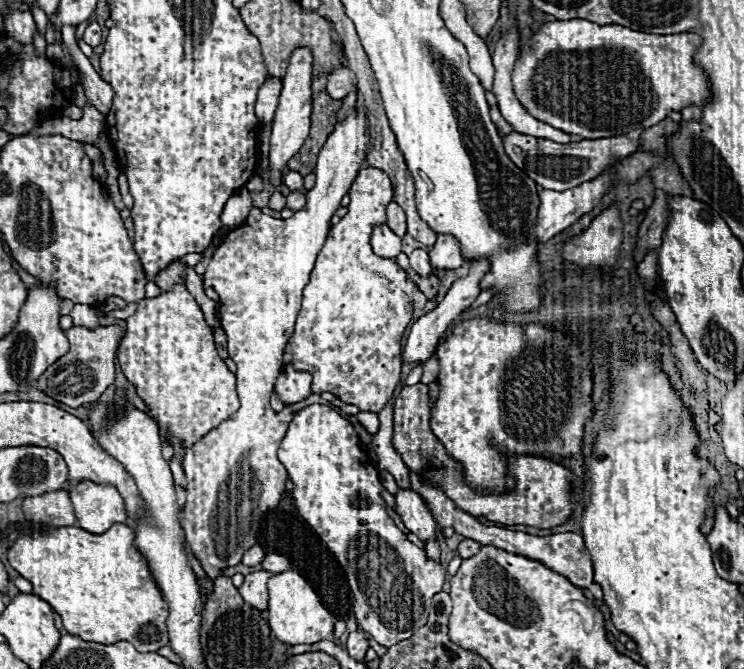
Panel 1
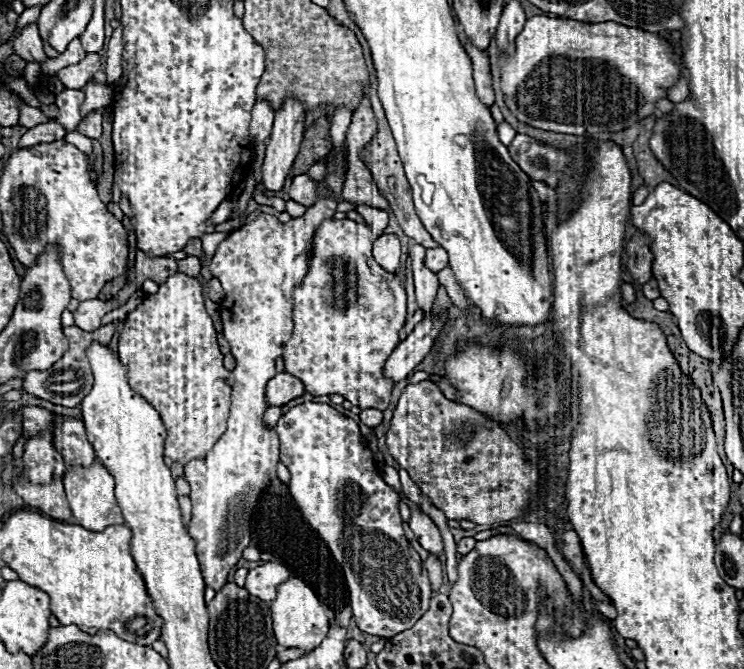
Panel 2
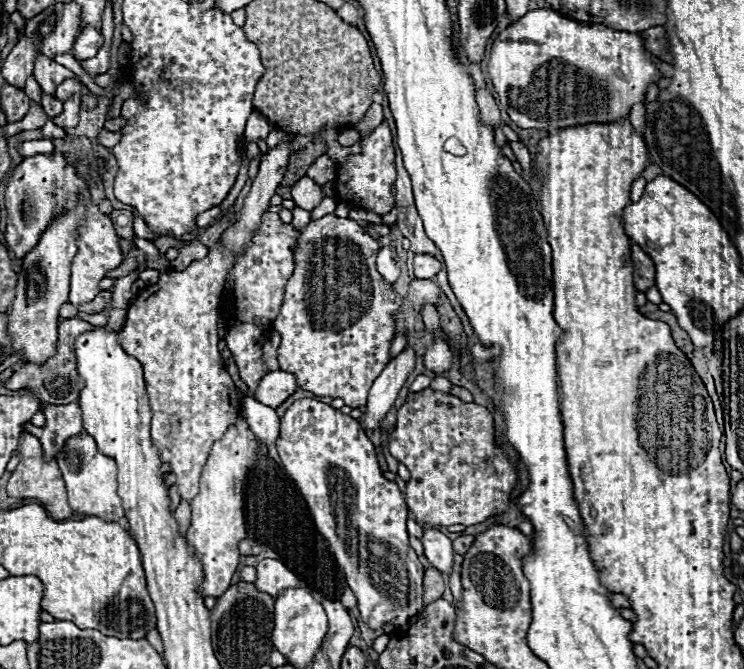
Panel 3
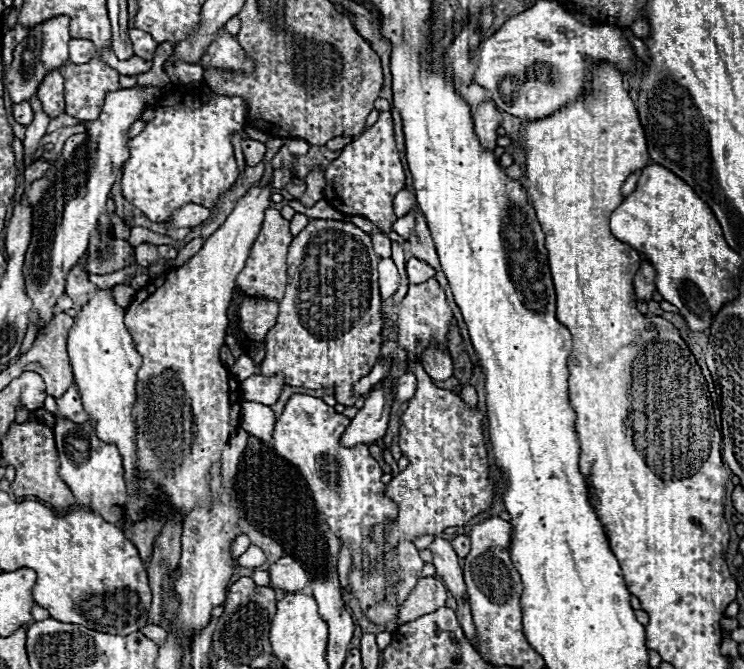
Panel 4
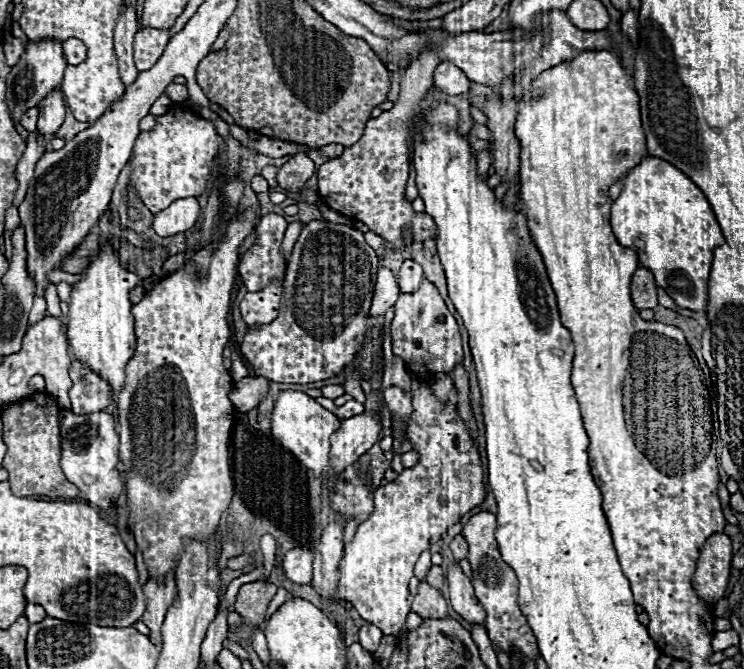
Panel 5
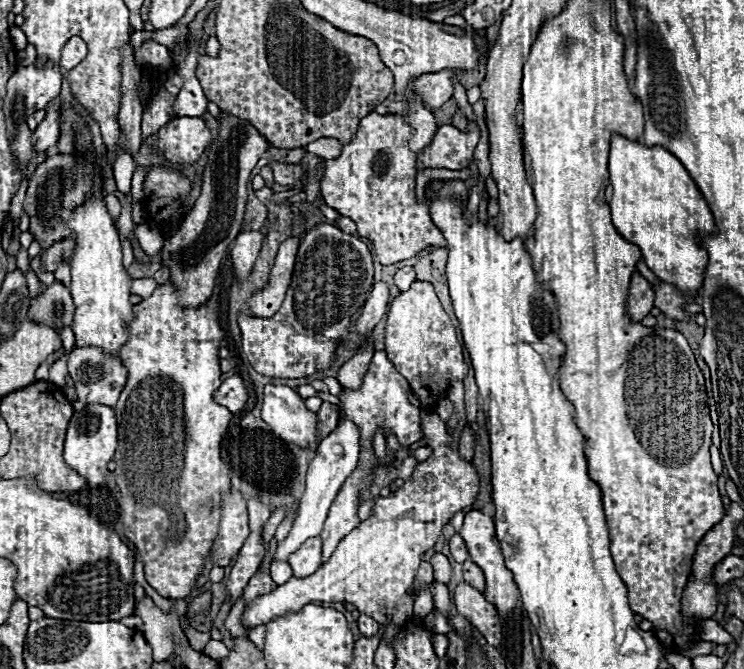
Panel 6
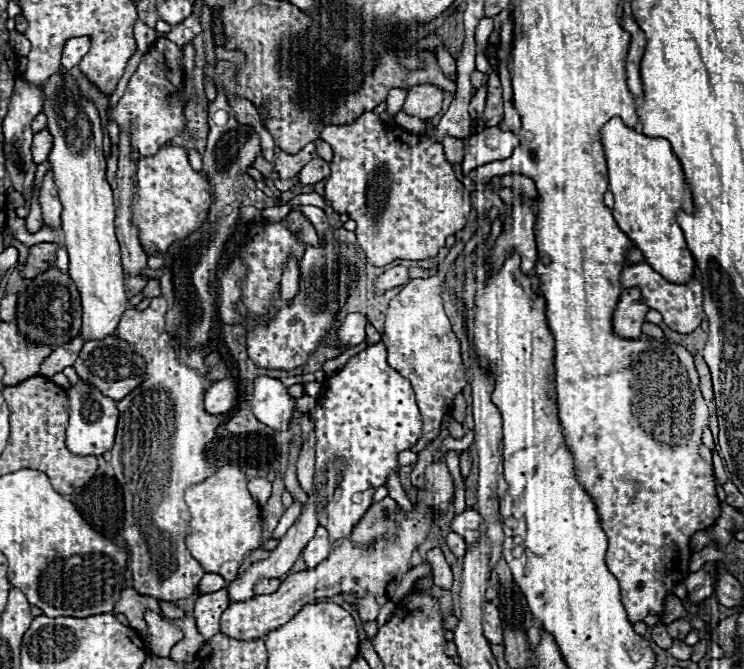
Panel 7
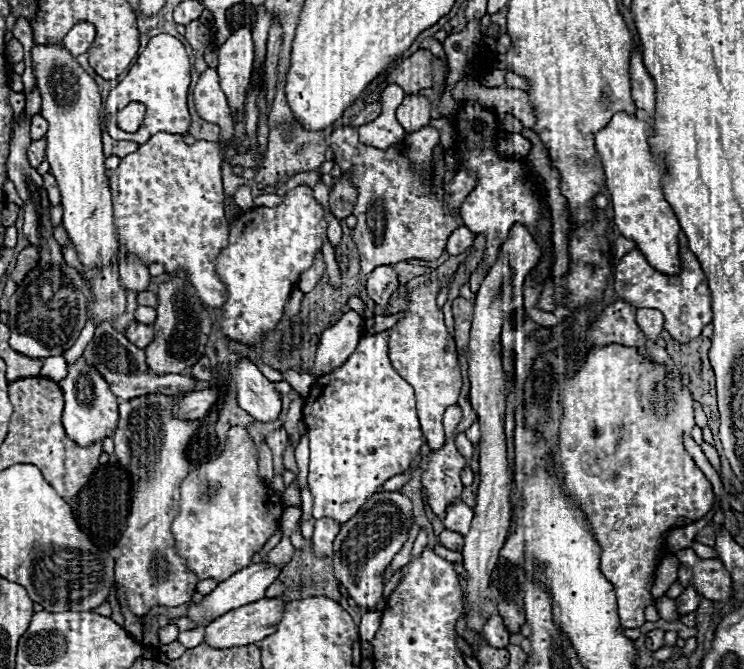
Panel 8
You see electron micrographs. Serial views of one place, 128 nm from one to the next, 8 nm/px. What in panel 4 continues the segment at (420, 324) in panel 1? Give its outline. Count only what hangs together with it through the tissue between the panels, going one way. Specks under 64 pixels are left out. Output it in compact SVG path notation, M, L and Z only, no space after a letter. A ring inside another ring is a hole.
M386 382L386 388L384 384L378 384L376 388L372 388L364 408L352 418L350 426L340 438L340 444L344 448L354 448L358 444L374 444L378 438L384 436L388 426L390 406L392 406L390 388L392 388L392 382Z

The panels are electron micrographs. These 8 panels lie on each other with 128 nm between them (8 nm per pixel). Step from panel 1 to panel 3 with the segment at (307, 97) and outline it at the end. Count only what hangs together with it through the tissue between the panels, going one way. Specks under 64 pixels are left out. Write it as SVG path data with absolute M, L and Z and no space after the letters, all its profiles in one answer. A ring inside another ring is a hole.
M288 142L264 154L260 170L244 198L242 208L236 212L234 224L222 232L220 240L208 248L202 260L194 260L182 272L164 272L156 284L138 292L132 300L124 328L120 332L122 348L140 360L144 368L144 382L152 410L152 444L160 452L160 460L170 464L176 476L182 500L190 502L198 494L200 472L208 460L208 452L220 440L230 424L238 418L236 386L224 368L218 350L218 308L222 290L236 256L246 252L252 236L256 234L262 216L270 208L270 198L286 172L290 158Z

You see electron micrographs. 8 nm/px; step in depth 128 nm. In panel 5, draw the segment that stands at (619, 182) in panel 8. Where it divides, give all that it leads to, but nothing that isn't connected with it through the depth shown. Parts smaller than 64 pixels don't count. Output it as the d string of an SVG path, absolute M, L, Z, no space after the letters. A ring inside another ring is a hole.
M644 156L638 166L626 172L624 188L612 204L610 222L618 242L638 252L640 264L654 274L656 284L662 286L678 306L694 312L706 310L706 298L708 298L706 290L708 290L708 276L712 264L712 250L724 242L724 236L720 232L720 226L714 218L714 212L706 196L682 170L678 170L676 166L672 166L662 158Z

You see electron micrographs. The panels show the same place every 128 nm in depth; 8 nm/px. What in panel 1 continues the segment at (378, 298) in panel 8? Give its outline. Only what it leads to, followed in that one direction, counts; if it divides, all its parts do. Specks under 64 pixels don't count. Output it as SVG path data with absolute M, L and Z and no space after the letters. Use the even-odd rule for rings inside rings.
M446 234L438 236L438 242L430 248L430 264L438 270L456 270L464 264L464 258L460 256L460 246L456 238L450 238Z

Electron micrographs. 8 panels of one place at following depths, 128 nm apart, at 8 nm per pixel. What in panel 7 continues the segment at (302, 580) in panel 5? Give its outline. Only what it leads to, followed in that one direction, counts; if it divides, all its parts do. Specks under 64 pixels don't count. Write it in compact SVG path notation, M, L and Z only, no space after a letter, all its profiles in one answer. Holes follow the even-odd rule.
M318 526L316 536L302 550L302 558L308 568L316 568L322 560L326 560L330 556L332 548L334 548L334 544L328 538L328 530L324 526Z

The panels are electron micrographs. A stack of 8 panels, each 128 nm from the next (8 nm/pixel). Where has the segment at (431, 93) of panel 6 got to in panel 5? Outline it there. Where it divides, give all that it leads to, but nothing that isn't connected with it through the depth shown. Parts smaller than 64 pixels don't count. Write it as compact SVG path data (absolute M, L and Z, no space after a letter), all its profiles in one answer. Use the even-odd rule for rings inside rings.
M444 62L434 70L434 84L432 86L434 86L434 90L438 90L446 96L456 96L456 94L468 92L470 80L462 74L462 70Z

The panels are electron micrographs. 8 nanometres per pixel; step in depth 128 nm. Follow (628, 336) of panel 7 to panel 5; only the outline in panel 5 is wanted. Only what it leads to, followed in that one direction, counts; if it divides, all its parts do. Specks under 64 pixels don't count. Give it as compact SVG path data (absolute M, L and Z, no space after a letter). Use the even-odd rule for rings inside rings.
M638 268L632 276L632 302L638 310L654 308L658 304L654 276L646 268Z

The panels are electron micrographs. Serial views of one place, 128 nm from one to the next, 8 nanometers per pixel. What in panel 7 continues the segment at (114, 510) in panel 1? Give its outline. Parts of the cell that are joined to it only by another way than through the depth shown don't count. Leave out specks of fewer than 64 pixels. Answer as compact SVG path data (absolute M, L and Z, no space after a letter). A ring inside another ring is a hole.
M78 380L74 386L68 388L68 402L70 402L70 420L66 430L66 444L70 452L78 456L102 456L114 444L118 424L116 400L104 396L96 386Z

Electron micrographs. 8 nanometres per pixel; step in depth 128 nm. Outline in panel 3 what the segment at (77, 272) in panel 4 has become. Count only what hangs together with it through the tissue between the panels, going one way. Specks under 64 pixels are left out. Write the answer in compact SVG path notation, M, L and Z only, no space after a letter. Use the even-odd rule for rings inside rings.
M86 196L84 204L86 204L86 222L78 230L78 254L74 256L74 262L72 262L70 304L76 304L76 306L92 302L96 298L96 294L100 292L98 282L102 278L106 278L106 274L110 270L118 268L122 262L122 250L118 244L120 236L114 232L110 218L98 210L98 206L90 200L90 196Z

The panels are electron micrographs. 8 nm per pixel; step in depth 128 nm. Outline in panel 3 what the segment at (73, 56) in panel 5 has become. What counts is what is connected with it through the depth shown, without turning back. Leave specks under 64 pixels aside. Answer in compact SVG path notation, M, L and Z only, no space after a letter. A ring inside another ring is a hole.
M84 28L82 32L80 32L80 36L74 40L74 48L72 48L72 54L74 54L74 58L76 60L80 60L80 62L84 62L84 60L88 60L88 58L94 58L96 56L96 52L98 52L98 48L102 46L102 34L98 32L98 30L94 30L94 28Z

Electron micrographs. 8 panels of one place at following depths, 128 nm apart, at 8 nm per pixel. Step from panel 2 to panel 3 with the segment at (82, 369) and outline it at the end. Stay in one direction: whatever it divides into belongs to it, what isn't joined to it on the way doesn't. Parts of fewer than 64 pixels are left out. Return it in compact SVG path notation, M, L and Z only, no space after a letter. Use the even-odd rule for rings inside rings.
M112 308L112 310L110 310L108 328L110 328L110 330L122 330L124 318L126 318L126 310L124 310L124 308ZM68 318L68 320L62 320L58 324L58 344L56 344L56 354L50 356L44 364L32 364L32 362L26 362L22 364L4 384L6 388L10 390L20 390L24 386L28 388L34 388L36 390L36 396L46 402L46 404L70 404L70 402L76 402L78 400L78 394L82 390L82 380L78 378L78 372L76 372L76 362L74 362L74 338L86 330L94 330L92 324L80 320L80 318Z

